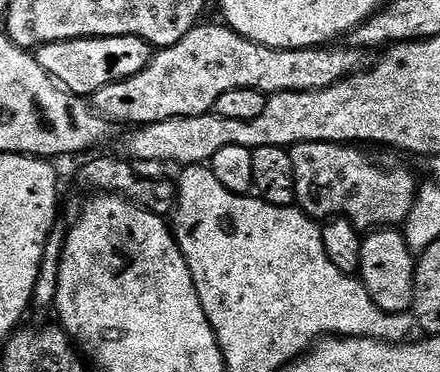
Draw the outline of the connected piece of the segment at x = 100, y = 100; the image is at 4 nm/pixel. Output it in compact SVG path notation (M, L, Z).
M209 23L206 27L204 25L193 27L191 33L183 37L183 41L170 47L160 48L150 58L149 64L139 73L135 73L135 77L127 77L123 81L112 83L96 91L91 97L93 110L114 124L133 123L129 125L158 123L175 117L208 115L213 111L215 101L219 101L223 93L231 93L231 89L255 89L262 91L266 97L288 91L318 91L343 81L349 75L356 75L367 63L366 52L358 51L357 48L348 45L279 49L259 45L243 37L238 31L232 31L227 25L218 23Z

